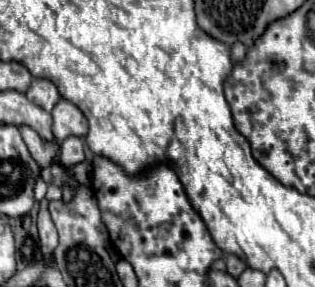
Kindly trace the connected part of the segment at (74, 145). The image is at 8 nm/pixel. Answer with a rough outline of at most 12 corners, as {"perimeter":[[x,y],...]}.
{"perimeter":[[69,137],[61,145],[61,165],[83,161],[83,141]]}

